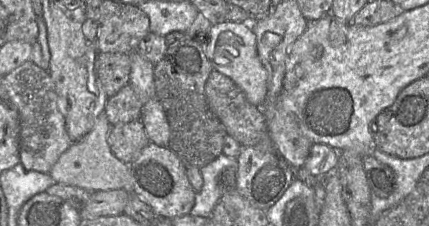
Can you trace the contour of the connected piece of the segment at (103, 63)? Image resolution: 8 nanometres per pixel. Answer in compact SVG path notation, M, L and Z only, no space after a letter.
M98 52L96 74L108 97L118 93L130 80L130 57L123 53Z

